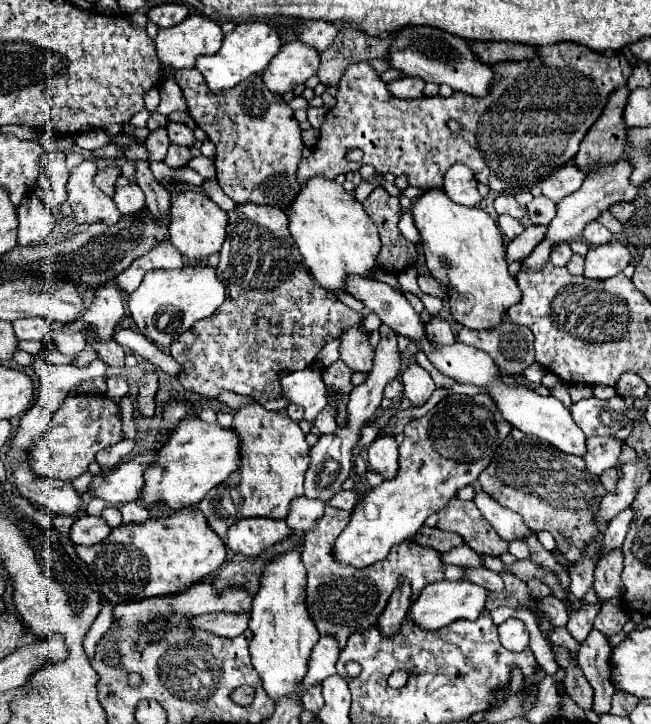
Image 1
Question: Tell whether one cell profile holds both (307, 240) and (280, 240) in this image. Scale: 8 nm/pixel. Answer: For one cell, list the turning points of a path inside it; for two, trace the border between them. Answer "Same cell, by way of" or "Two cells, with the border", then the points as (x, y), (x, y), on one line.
Two cells, with the border (285, 211), (289, 218), (290, 234), (293, 241), (297, 244), (297, 249), (300, 249), (303, 263), (309, 270), (313, 280)

